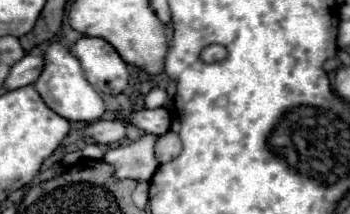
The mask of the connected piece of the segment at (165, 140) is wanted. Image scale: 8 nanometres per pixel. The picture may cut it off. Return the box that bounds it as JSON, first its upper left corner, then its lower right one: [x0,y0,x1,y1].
[155,132,181,164]

